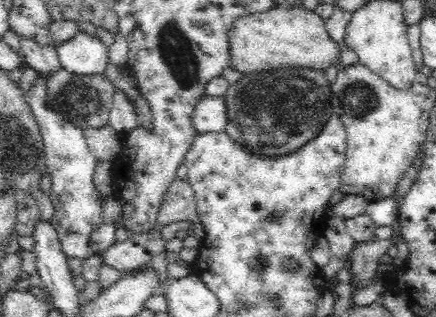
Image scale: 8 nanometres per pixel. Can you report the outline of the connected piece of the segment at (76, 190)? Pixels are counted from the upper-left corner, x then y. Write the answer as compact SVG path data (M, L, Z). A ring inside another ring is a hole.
M38 75L35 82L32 82L25 91L27 97L25 100L39 125L48 172L51 175L52 185L48 195L55 209L51 224L57 232L62 252L66 257L78 257L81 260L93 254L92 250L88 249L88 237L61 237L61 235L90 235L90 232L101 224L103 210L100 209L96 197L92 197L94 195L92 174L97 162L90 153L83 129L66 121L60 114L52 112L49 103L46 105L46 81L47 76Z

